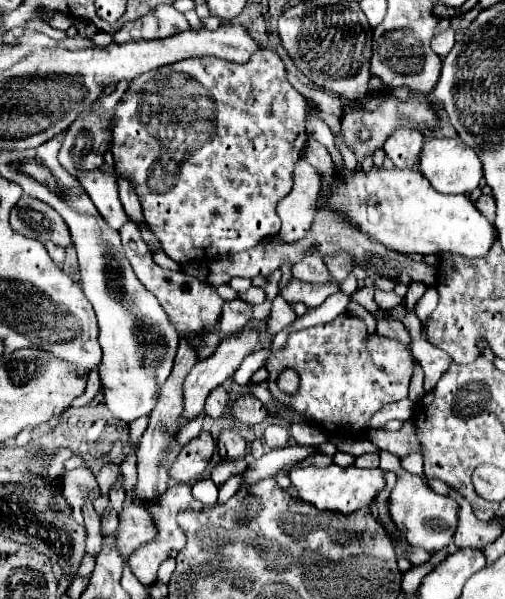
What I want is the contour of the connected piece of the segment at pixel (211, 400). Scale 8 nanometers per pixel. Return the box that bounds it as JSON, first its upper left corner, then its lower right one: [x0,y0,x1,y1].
[205,385,227,417]

